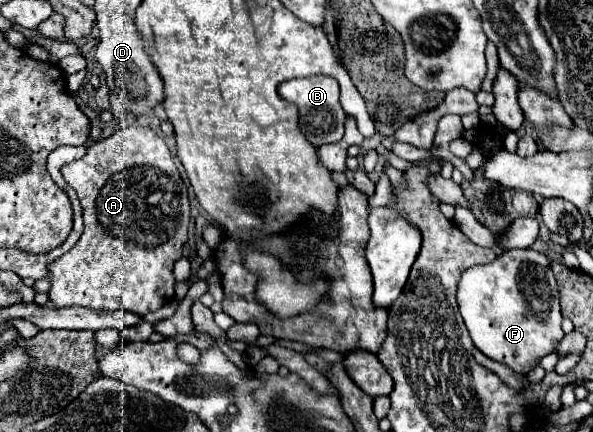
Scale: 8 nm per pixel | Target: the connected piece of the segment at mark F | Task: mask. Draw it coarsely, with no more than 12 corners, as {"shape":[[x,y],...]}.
{"shape":[[549,258],[461,276],[473,344],[527,374],[565,336]]}

